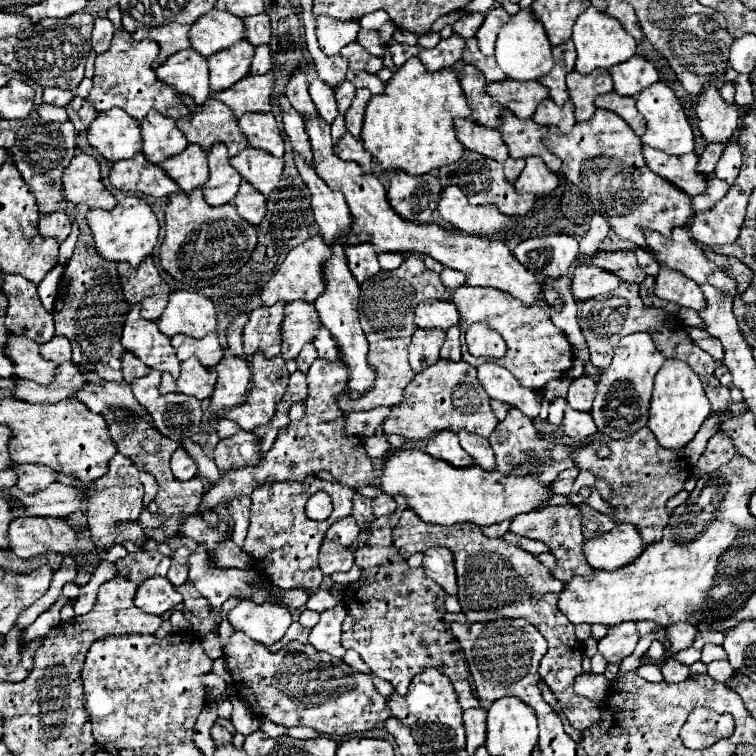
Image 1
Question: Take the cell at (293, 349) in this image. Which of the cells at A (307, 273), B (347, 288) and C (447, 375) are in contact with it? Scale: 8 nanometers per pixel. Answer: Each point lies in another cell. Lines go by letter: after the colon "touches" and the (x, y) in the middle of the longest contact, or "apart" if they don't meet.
A: touches (301, 301)
B: touches (318, 314)
C: apart

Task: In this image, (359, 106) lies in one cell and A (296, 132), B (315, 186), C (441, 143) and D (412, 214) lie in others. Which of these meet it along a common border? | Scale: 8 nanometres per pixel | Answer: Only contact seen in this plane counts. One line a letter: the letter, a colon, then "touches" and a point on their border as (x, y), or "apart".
A: apart
B: apart
C: touches (363, 116)
D: apart

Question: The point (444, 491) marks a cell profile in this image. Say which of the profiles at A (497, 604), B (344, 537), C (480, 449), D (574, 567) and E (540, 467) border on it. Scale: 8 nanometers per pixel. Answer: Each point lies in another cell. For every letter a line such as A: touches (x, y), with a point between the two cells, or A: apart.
A: touches (441, 524)
B: apart
C: touches (484, 469)
D: touches (522, 513)
E: touches (533, 477)

